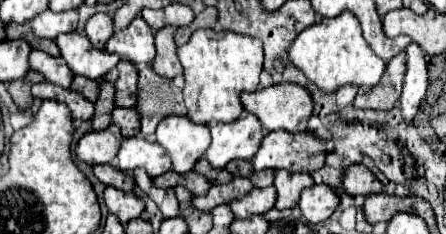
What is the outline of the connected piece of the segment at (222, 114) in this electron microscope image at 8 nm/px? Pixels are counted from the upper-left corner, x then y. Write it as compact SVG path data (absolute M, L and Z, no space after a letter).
M198 30L178 48L178 58L184 66L184 104L188 118L196 124L232 122L242 114L240 94L258 90L262 72L262 42L226 30Z

